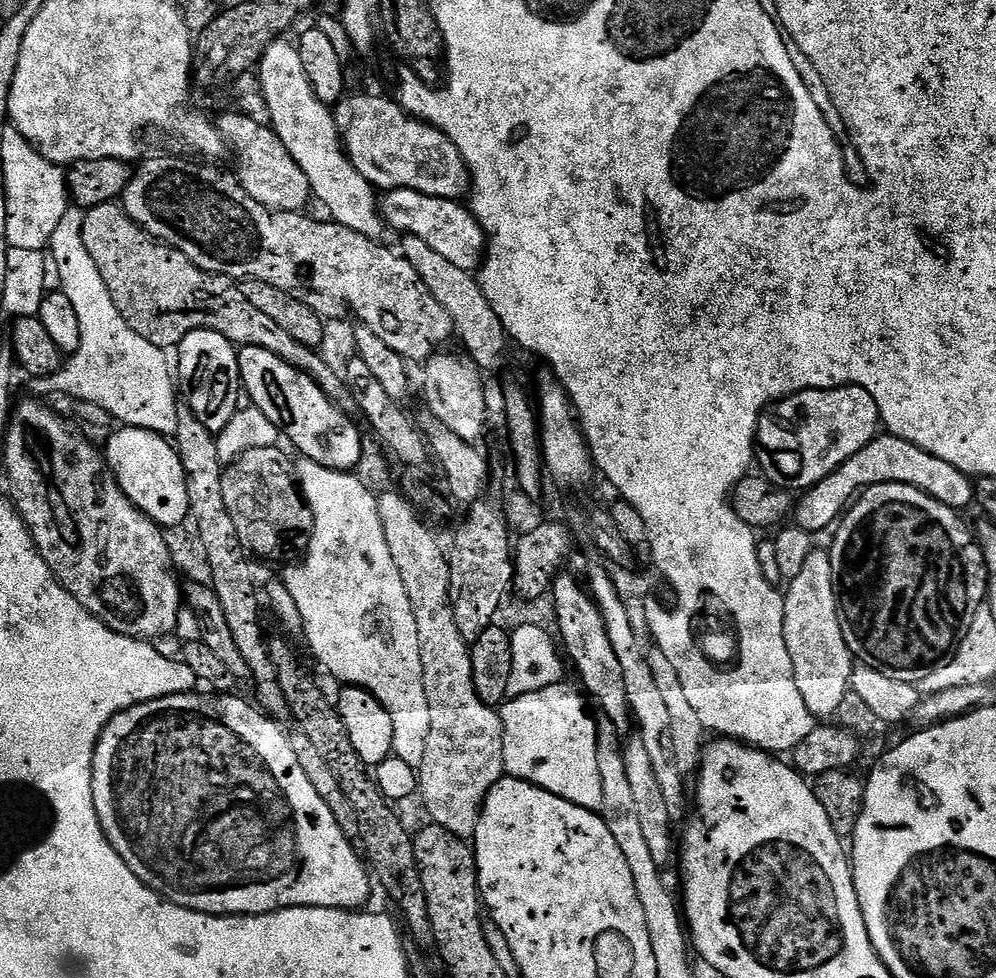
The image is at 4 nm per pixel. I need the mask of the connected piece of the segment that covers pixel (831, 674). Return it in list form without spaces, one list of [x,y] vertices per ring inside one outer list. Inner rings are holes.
[[[814,550],[803,563],[798,578],[787,581],[783,598],[786,650],[794,666],[794,682],[798,682],[798,690],[806,701],[806,710],[817,718],[835,717],[842,698],[850,690],[854,661],[838,622],[831,555]]]

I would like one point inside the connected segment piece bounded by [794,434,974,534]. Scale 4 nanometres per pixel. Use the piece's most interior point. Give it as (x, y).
(888, 459)

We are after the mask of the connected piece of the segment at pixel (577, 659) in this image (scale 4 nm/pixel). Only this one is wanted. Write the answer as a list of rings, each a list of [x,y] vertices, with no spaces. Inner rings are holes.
[[[568,570],[561,571],[552,582],[550,600],[556,603],[557,629],[555,628],[555,631],[558,633],[563,655],[567,657],[570,664],[572,659],[581,682],[589,692],[587,695],[589,697],[592,695],[596,699],[597,706],[604,711],[603,719],[614,722],[617,732],[627,734],[628,731],[633,731],[633,712],[626,698],[626,682],[622,675],[622,665],[614,654],[610,634],[606,634],[606,622],[591,595],[586,591],[585,585],[581,581],[579,584]]]

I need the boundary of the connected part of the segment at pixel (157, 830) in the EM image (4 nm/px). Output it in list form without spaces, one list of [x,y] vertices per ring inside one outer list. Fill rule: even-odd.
[[[195,691],[180,692],[177,696],[163,696],[130,706],[114,714],[114,718],[108,720],[98,738],[92,763],[94,810],[98,810],[98,822],[102,822],[102,830],[110,846],[118,850],[122,862],[126,862],[126,866],[130,866],[130,870],[138,874],[140,881],[162,898],[186,910],[211,916],[261,916],[287,908],[363,909],[367,905],[364,903],[367,902],[368,895],[372,892],[373,881],[370,879],[369,869],[358,852],[356,857],[356,852],[352,849],[355,848],[353,843],[339,829],[326,802],[318,796],[313,783],[306,778],[306,773],[292,749],[289,733],[284,733],[280,729],[283,727],[271,716],[261,712],[259,707],[239,700],[236,694],[196,695]]]

